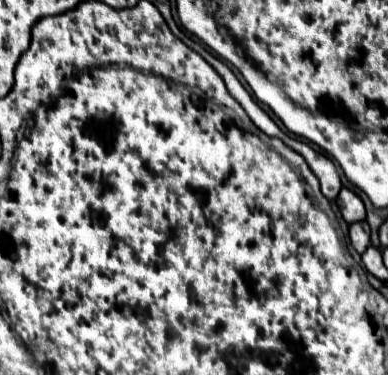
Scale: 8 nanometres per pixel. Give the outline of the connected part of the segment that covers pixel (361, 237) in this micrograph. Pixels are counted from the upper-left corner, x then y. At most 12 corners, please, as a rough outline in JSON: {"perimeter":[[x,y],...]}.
{"perimeter":[[365,221],[349,227],[355,251],[363,253],[369,245],[369,225]]}

